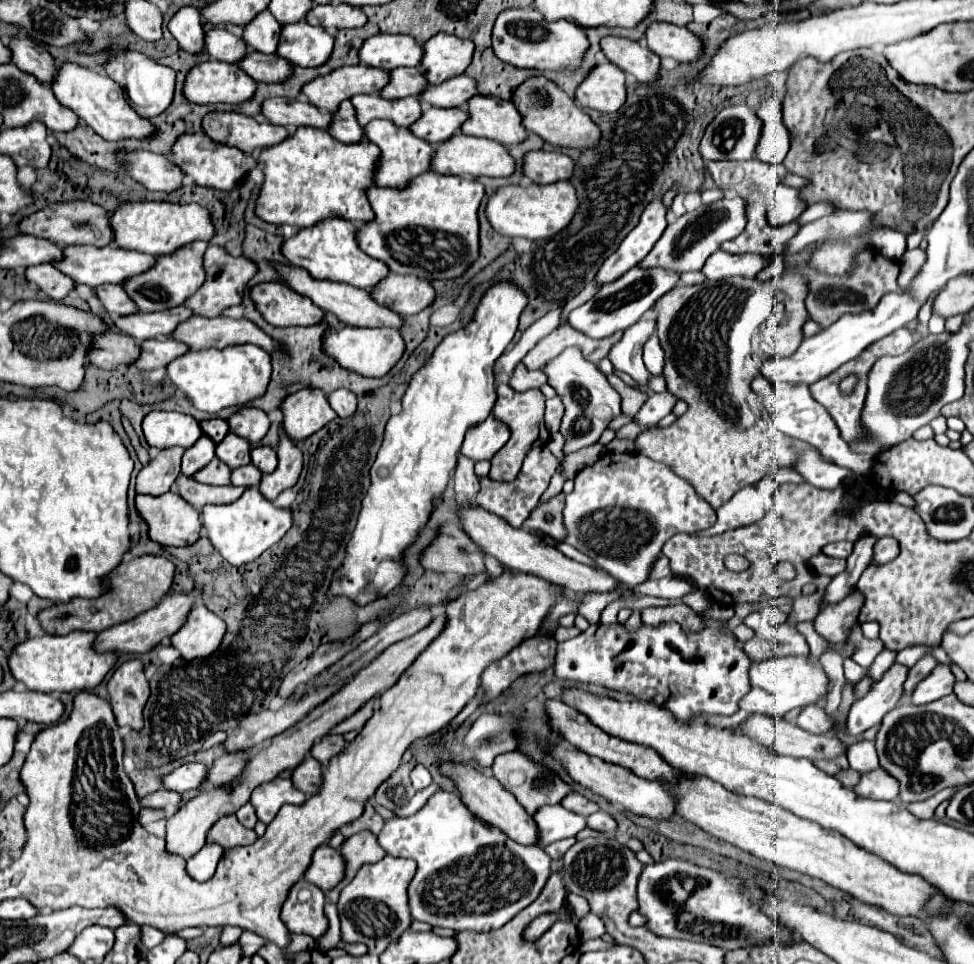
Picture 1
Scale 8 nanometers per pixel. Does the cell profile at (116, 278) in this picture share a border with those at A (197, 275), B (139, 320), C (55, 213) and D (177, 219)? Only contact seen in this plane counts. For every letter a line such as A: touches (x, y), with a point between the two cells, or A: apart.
A: touches (141, 273)
B: apart
C: touches (88, 244)
D: touches (135, 250)

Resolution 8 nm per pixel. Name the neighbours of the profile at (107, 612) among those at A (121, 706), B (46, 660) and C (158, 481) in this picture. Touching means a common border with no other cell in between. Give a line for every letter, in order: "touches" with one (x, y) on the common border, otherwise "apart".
A: apart
B: touches (72, 630)
C: apart

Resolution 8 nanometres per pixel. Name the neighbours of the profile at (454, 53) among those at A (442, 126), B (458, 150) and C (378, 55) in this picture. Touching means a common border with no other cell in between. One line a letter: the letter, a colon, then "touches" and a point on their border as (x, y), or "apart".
A: apart
B: apart
C: touches (423, 55)

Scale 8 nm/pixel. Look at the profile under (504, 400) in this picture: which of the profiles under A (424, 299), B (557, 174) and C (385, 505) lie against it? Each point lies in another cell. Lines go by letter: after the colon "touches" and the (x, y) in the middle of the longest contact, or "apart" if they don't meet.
A: apart
B: apart
C: touches (496, 399)

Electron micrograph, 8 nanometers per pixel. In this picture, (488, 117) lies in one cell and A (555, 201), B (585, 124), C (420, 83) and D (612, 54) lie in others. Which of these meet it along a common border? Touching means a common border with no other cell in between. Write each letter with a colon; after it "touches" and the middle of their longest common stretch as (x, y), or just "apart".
A: apart
B: touches (521, 115)
C: apart
D: apart

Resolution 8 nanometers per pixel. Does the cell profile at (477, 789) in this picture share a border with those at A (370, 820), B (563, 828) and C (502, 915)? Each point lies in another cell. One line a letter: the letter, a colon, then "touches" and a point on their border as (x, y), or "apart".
A: apart
B: touches (537, 829)
C: touches (490, 823)

